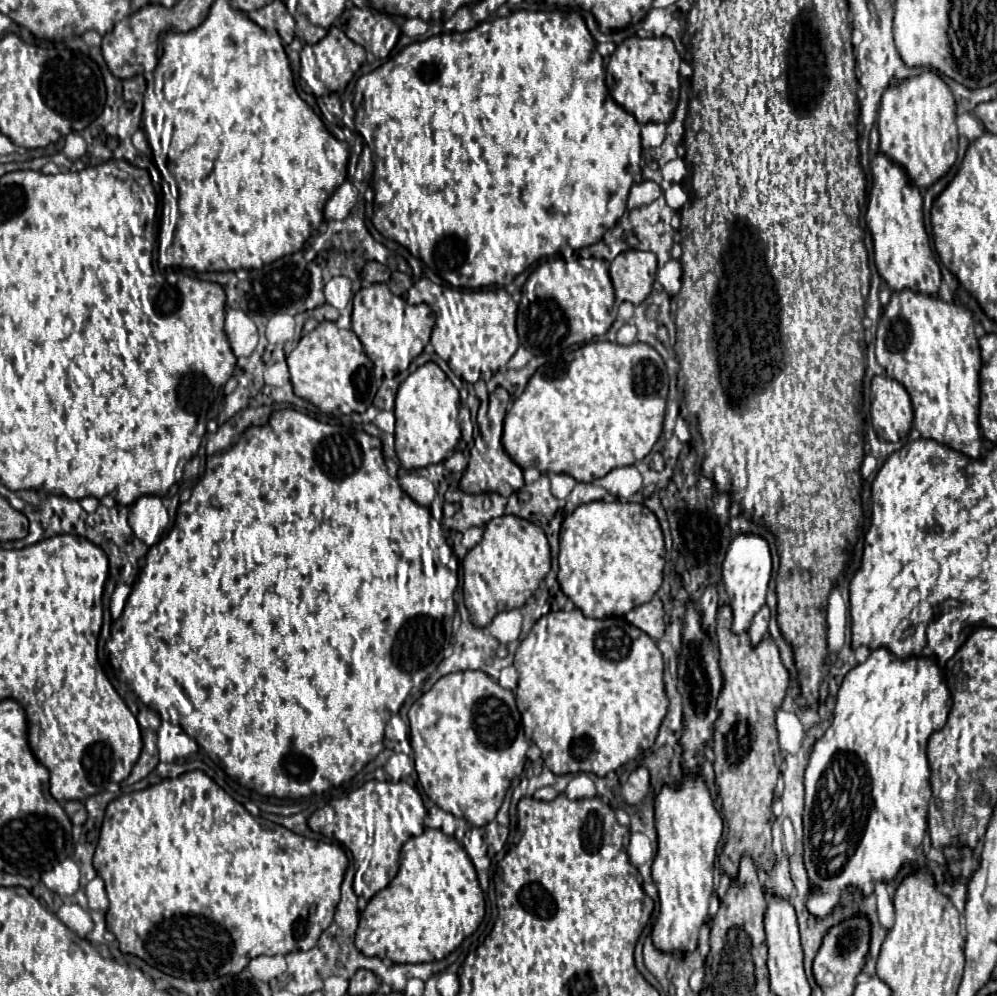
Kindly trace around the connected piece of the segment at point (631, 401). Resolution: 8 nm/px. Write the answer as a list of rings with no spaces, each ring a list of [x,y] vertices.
[[[607,340],[583,344],[577,350],[566,354],[561,362],[545,364],[531,376],[531,382],[527,382],[525,392],[519,398],[515,398],[509,414],[505,416],[503,438],[501,438],[503,448],[511,456],[511,460],[517,466],[521,466],[523,470],[537,466],[537,470],[541,470],[541,472],[563,472],[563,474],[573,476],[577,482],[593,482],[593,480],[609,474],[617,466],[631,466],[631,464],[643,460],[653,450],[653,446],[659,440],[659,434],[663,430],[663,416],[665,416],[665,402],[667,402],[667,384],[669,384],[669,378],[667,378],[665,362],[659,356],[659,352],[655,348],[651,348],[649,344],[633,342],[629,346],[621,346],[621,344],[607,342]]]

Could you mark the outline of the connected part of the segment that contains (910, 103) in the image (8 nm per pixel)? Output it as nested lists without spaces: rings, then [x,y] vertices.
[[[929,70],[913,78],[893,80],[889,88],[883,92],[879,114],[877,114],[877,128],[881,134],[881,150],[893,160],[899,162],[907,174],[911,174],[911,182],[921,188],[931,186],[937,178],[947,174],[947,170],[955,164],[957,158],[957,126],[955,126],[955,98],[951,88],[945,80]]]

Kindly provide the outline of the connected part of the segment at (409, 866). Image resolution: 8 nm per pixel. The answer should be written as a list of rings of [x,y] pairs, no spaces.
[[[427,828],[421,836],[405,842],[401,850],[401,868],[397,876],[389,882],[387,888],[377,892],[367,908],[359,916],[359,928],[355,936],[355,946],[365,956],[389,958],[397,964],[419,964],[419,962],[435,962],[443,960],[451,954],[463,938],[471,936],[485,916],[485,898],[479,880],[475,874],[475,866],[467,858],[467,852],[453,836],[443,834],[441,830]]]

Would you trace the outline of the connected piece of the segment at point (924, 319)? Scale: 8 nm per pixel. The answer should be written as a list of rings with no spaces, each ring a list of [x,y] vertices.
[[[909,288],[893,292],[889,306],[881,308],[881,318],[877,326],[877,362],[885,364],[889,378],[899,380],[913,402],[915,420],[913,426],[923,438],[933,438],[953,450],[967,454],[969,458],[981,456],[981,434],[979,434],[979,366],[981,350],[975,336],[975,322],[969,308],[945,302],[939,296],[917,294]]]

